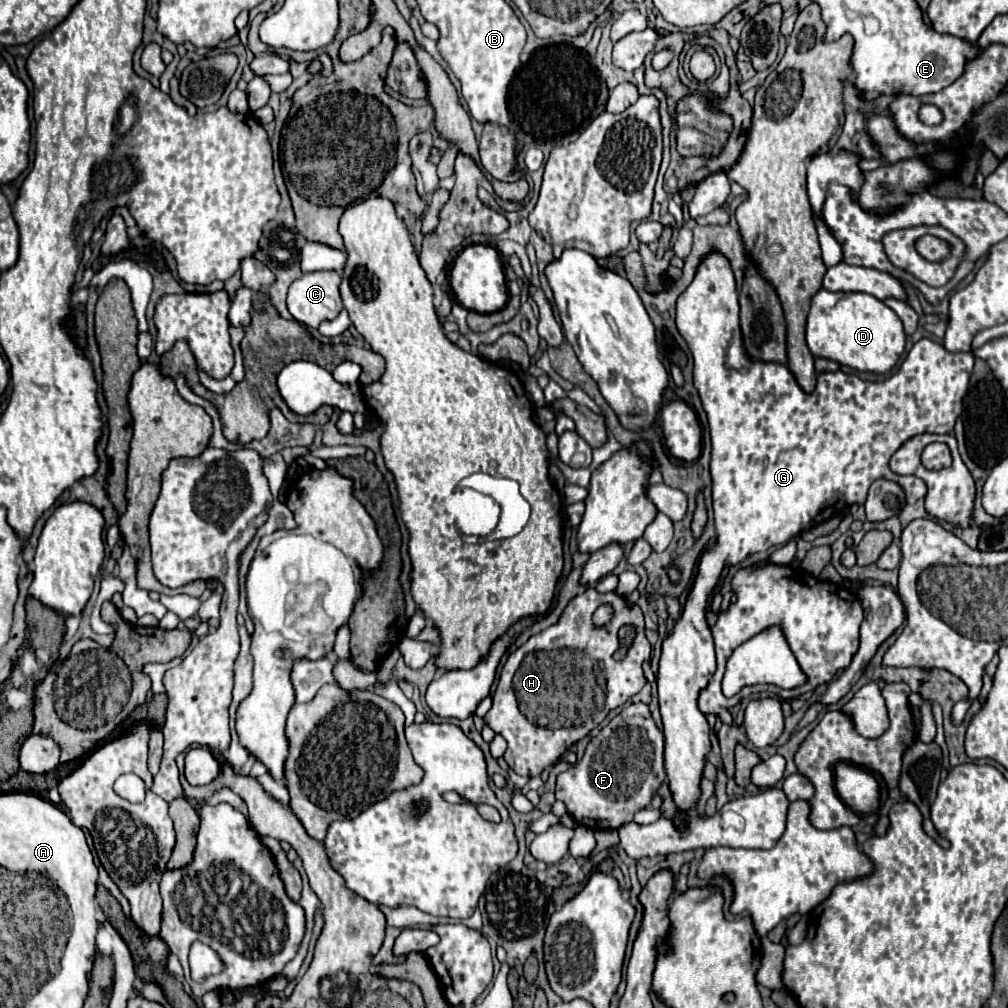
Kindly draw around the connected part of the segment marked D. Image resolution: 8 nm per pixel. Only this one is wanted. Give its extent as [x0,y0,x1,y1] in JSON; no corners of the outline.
[806,290,906,374]

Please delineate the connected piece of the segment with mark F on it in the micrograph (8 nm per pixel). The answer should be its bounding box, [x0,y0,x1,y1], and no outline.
[556,702,666,830]

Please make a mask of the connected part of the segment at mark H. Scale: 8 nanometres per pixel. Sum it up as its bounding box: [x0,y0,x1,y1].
[484,588,650,776]

